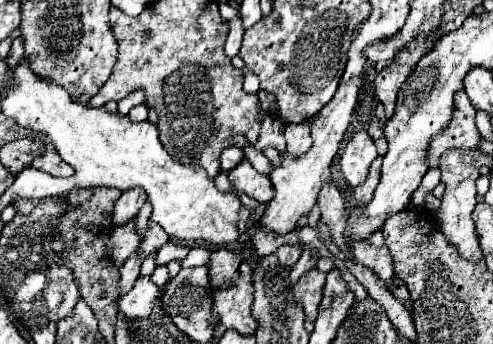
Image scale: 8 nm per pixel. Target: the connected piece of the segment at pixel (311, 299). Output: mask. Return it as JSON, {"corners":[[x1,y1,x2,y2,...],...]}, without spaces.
{"corners":[[314,268,314,270,306,272,294,286,294,298,296,298,296,302,302,304,308,320,316,320,324,282,326,282,326,274,320,272,318,268]]}

